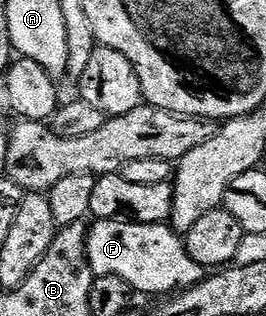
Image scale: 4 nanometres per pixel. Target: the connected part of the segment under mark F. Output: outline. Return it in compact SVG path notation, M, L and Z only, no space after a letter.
M95 219L87 232L87 252L89 265L96 275L112 275L121 277L131 286L132 292L143 295L159 295L167 297L180 289L197 285L205 278L205 269L193 261L187 252L187 244L180 232L171 230L167 223L136 223L125 219Z

